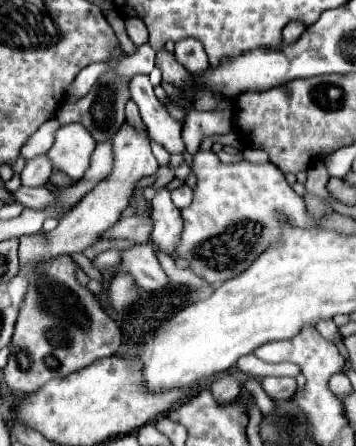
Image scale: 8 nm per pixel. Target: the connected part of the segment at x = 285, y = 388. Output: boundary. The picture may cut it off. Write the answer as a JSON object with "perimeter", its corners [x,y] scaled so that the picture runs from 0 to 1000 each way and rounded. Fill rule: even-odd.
{"perimeter":[[[739,848],[733,852],[739,874],[767,892],[767,897],[806,897],[823,892],[823,883],[834,879],[834,857],[829,848]]]}

